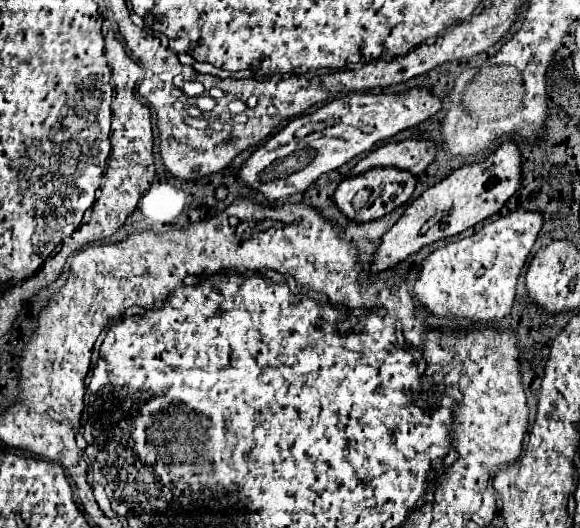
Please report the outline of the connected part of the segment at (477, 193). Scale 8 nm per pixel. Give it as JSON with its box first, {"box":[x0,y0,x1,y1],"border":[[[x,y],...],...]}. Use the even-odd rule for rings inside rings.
{"box":[370,142,520,274],"border":[[[512,142],[502,144],[494,154],[490,154],[488,160],[480,164],[468,164],[454,170],[440,184],[428,188],[416,200],[412,200],[406,212],[398,218],[398,222],[384,232],[380,246],[372,256],[370,274],[388,270],[398,262],[406,260],[410,254],[416,254],[418,250],[422,250],[424,246],[434,244],[448,236],[456,236],[466,228],[482,222],[484,218],[496,214],[504,206],[504,202],[518,190],[518,186],[520,186],[520,152]],[[438,212],[444,214],[442,220],[430,226],[426,232],[422,232],[424,224],[432,220]]]}

